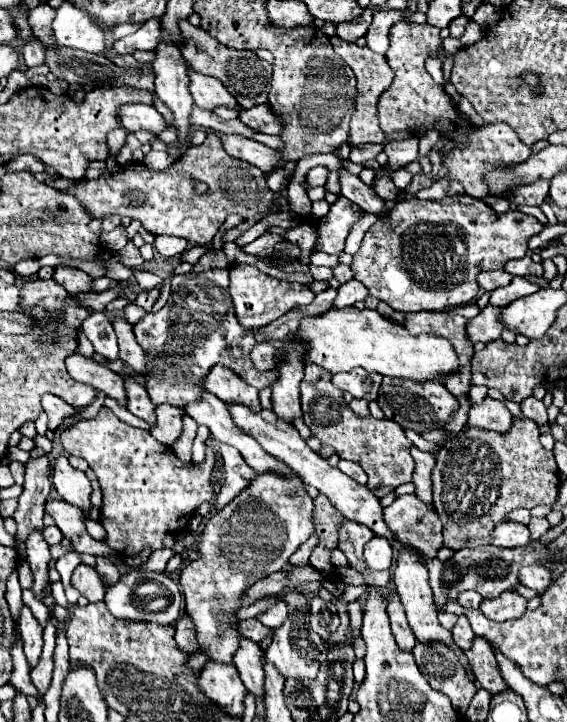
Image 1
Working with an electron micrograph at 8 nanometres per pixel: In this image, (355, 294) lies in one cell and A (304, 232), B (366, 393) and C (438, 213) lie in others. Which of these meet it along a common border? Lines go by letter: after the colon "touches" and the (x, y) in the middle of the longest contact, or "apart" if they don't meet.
A: apart
B: apart
C: touches (362, 283)

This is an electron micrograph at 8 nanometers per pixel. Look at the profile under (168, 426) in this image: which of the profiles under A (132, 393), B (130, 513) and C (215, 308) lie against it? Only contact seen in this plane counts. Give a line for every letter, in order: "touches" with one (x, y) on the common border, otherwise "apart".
A: touches (153, 415)
B: touches (157, 439)
C: touches (170, 404)

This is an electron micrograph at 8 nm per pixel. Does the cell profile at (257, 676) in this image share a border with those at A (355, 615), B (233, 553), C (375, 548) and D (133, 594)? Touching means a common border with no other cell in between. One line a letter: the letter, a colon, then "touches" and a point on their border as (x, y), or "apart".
A: apart
B: touches (237, 651)
C: apart
D: apart

